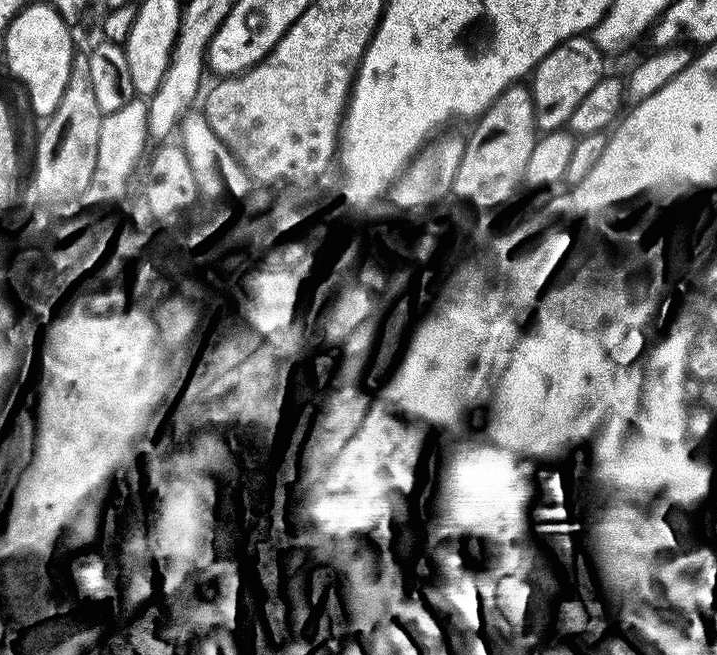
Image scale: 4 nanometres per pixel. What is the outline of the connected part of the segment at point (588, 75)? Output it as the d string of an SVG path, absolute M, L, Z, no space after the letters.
M583 35L562 41L550 50L550 54L546 54L546 58L542 58L542 62L536 64L530 76L530 91L536 127L541 133L555 132L567 125L582 98L586 98L586 94L590 94L590 90L594 90L594 86L598 86L600 79L606 75L604 60L605 53L600 51L595 39Z

